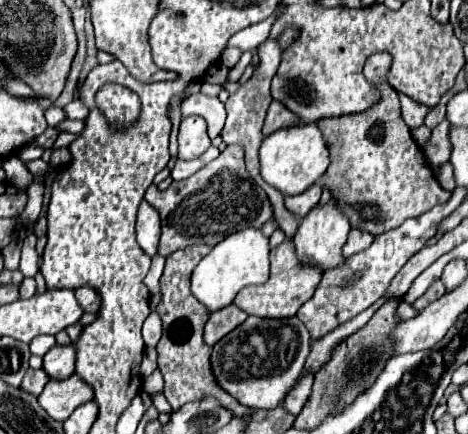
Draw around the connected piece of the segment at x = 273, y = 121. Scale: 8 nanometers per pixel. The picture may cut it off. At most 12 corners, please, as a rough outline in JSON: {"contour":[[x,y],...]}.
{"contour":[[272,101],[262,133],[268,137],[282,127],[300,123],[284,105]]}

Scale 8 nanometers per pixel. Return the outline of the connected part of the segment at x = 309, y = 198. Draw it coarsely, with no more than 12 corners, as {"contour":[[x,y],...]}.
{"contour":[[314,183],[300,195],[286,197],[286,209],[304,219],[320,201]]}

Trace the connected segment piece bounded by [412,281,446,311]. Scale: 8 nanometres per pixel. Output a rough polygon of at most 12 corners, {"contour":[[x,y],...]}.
{"contour":[[442,281],[428,287],[422,297],[412,303],[416,311],[440,299],[446,289]]}

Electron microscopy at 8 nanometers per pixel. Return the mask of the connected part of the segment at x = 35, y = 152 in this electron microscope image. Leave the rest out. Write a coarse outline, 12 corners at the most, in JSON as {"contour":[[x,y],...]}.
{"contour":[[24,146],[17,152],[29,162],[42,157],[41,147]]}

